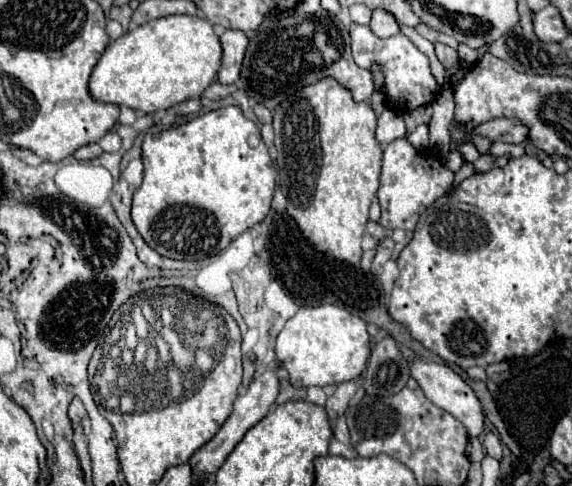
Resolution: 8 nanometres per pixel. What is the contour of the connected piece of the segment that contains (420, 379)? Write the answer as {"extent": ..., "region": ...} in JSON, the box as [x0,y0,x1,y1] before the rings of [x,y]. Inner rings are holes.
{"extent":[411,361,485,437],"region":[[[413,361],[411,363],[411,375],[417,379],[417,383],[421,385],[425,397],[437,405],[439,409],[451,413],[457,421],[461,421],[469,433],[469,437],[479,437],[485,431],[485,413],[481,407],[481,401],[477,399],[475,391],[463,381],[461,375],[457,375],[449,365],[441,365],[441,363],[431,363],[431,361]]]}

